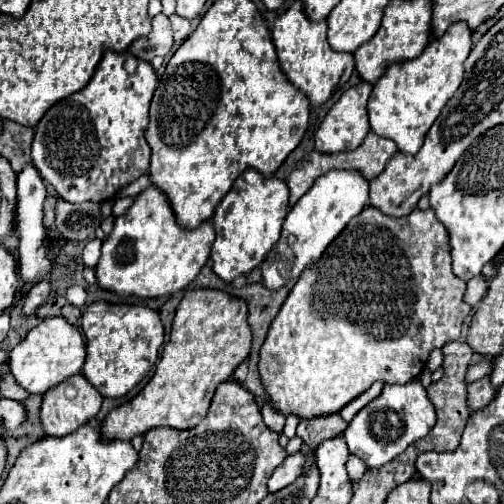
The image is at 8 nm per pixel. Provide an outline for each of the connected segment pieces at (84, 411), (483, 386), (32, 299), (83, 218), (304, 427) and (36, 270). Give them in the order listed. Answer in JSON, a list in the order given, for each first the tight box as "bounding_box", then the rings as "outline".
[{"bounding_box":[41,374,103,436],"outline":[[[75,374],[75,376],[67,378],[67,382],[57,384],[49,392],[45,392],[45,396],[43,396],[41,424],[45,428],[45,434],[49,434],[49,436],[67,436],[69,432],[77,430],[81,424],[95,418],[99,408],[101,408],[101,402],[103,402],[103,396],[99,394],[99,390],[91,382],[87,382],[87,378],[83,374]]]},{"bounding_box":[467,376,495,412],"outline":[[[489,376],[473,382],[467,386],[467,404],[469,404],[469,412],[477,412],[481,408],[485,408],[495,396],[495,388],[491,388],[489,384]]]},{"bounding_box":[23,282,51,314],"outline":[[[47,282],[35,284],[35,286],[23,296],[23,312],[25,312],[25,314],[33,314],[33,312],[47,300],[49,292],[51,292],[51,284],[47,284]]]},{"bounding_box":[55,198,101,240],"outline":[[[57,198],[55,206],[55,226],[67,240],[87,240],[93,236],[95,228],[101,224],[99,204],[81,202],[71,204]]]},{"bounding_box":[297,414,347,450],"outline":[[[339,414],[315,416],[315,418],[299,420],[297,436],[303,438],[305,446],[315,450],[315,444],[319,444],[319,440],[327,440],[331,436],[339,436],[345,428],[347,428],[347,422],[343,422]]]},{"bounding_box":[17,164,51,282],"outline":[[[25,164],[23,170],[19,172],[17,178],[17,196],[19,196],[19,232],[17,236],[21,238],[19,244],[19,274],[25,282],[33,282],[47,274],[51,270],[51,262],[47,258],[47,236],[45,236],[45,226],[43,226],[43,204],[45,204],[45,182],[39,174],[39,170],[33,164]]]}]

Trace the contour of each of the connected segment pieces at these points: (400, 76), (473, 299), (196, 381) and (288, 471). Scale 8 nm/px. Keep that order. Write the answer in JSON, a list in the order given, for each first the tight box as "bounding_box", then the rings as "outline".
[{"bounding_box":[367,22,473,154],"outline":[[[455,22],[441,38],[433,38],[421,56],[391,64],[373,84],[369,96],[367,112],[371,130],[383,138],[391,138],[401,152],[417,154],[427,130],[463,80],[463,62],[473,46],[471,38],[473,30],[465,22]]]},{"bounding_box":[465,275,489,306],"outline":[[[482,275],[477,276],[477,280],[469,280],[467,282],[467,292],[465,292],[465,302],[471,306],[477,306],[477,302],[485,296],[489,288],[489,282]]]},{"bounding_box":[103,288,251,440],"outline":[[[211,288],[187,290],[183,300],[177,306],[169,344],[163,350],[163,356],[155,368],[153,378],[133,400],[109,412],[109,416],[103,422],[103,436],[109,440],[115,440],[115,438],[131,440],[133,436],[145,434],[147,430],[155,426],[171,426],[171,428],[183,430],[183,428],[193,428],[195,424],[199,424],[207,416],[207,410],[209,410],[209,404],[213,400],[217,386],[229,380],[235,368],[249,356],[251,328],[249,328],[247,316],[249,316],[249,306],[243,298],[235,298],[235,296],[229,296],[227,292],[211,290]]]},{"bounding_box":[269,452,307,492],"outline":[[[295,452],[289,454],[281,466],[275,468],[271,480],[269,480],[269,492],[281,490],[289,484],[293,484],[305,470],[305,462],[307,462],[307,454],[305,452]]]}]

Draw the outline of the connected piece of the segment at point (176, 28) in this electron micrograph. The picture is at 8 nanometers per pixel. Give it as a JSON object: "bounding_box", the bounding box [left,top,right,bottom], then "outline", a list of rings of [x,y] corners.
{"bounding_box":[169,14,191,42],"outline":[[[173,14],[169,20],[171,20],[171,26],[173,26],[173,38],[177,42],[183,42],[191,34],[191,22],[177,16],[177,14]]]}

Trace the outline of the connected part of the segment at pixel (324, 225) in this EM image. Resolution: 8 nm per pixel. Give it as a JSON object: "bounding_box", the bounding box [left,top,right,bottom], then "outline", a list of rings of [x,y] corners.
{"bounding_box":[263,170,369,290],"outline":[[[331,170],[315,180],[315,184],[299,198],[283,222],[279,244],[269,252],[263,264],[263,284],[271,290],[293,284],[301,272],[319,260],[323,250],[335,236],[355,218],[369,202],[369,182],[359,170]]]}

